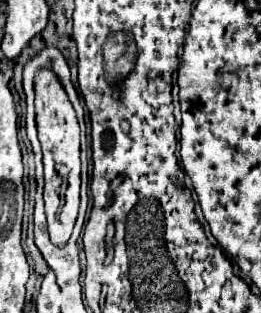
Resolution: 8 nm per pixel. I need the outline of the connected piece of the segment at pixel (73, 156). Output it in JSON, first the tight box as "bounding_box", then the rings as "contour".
{"bounding_box":[35,70,79,246],"contour":[[[41,70],[35,76],[35,112],[37,112],[37,134],[43,148],[45,164],[45,216],[49,224],[49,236],[55,246],[63,246],[75,226],[79,208],[79,122],[75,110],[67,100],[67,94],[51,70]]]}

